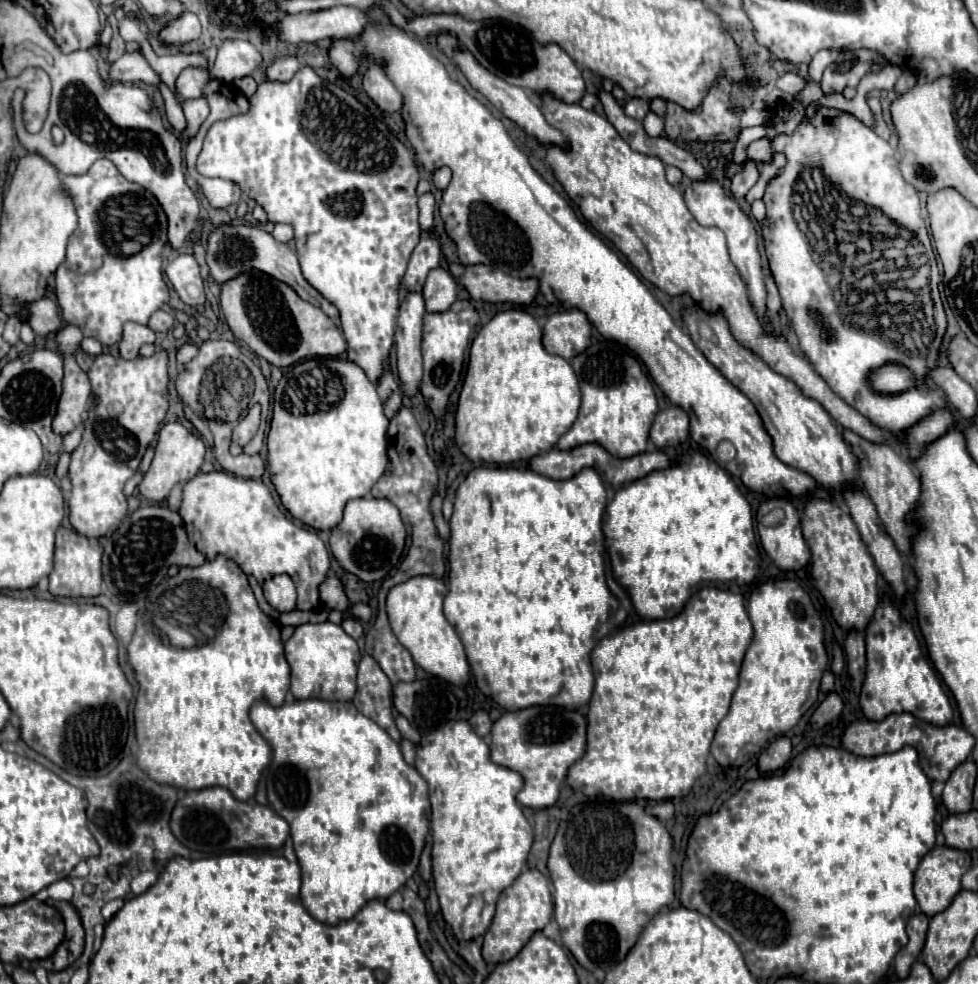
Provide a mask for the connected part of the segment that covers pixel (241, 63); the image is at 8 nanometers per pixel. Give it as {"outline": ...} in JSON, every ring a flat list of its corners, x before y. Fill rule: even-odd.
{"outline":[[226,40,218,50,218,58,210,71,211,78,232,82,252,74,262,64,262,54,246,40]]}

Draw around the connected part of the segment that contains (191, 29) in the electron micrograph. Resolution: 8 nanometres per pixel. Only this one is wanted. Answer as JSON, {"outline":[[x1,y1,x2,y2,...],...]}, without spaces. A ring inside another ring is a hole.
{"outline":[[182,12,178,18,170,20,158,34,160,44,188,44,192,40,198,40,202,32,200,20,194,12]]}

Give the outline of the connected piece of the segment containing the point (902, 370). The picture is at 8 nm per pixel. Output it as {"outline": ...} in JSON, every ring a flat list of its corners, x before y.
{"outline":[[900,364,884,366,872,374,872,386,878,392,894,394,894,392,908,390,914,384,916,384,914,374,906,366,900,366]]}

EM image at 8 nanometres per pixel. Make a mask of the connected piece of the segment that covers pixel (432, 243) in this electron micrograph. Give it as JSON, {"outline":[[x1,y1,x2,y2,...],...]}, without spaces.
{"outline":[[420,230,420,242,412,250,408,260,408,270,400,282,400,288,408,292,420,292,428,272,440,266,442,242,432,234,432,230]]}

